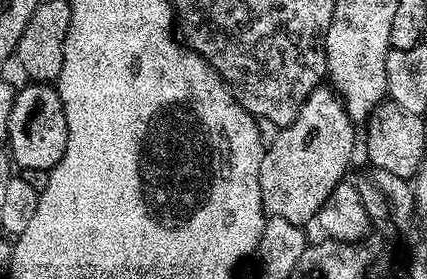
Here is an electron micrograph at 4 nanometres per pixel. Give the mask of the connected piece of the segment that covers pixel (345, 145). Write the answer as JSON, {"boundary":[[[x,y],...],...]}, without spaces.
{"boundary":[[[319,86],[303,102],[299,114],[289,124],[280,129],[275,142],[261,154],[259,166],[259,194],[266,213],[275,218],[285,218],[302,226],[308,225],[316,217],[317,211],[327,202],[327,194],[346,179],[349,159],[353,156],[353,147],[357,144],[355,121],[347,114],[345,103],[333,91],[332,87]]]}

